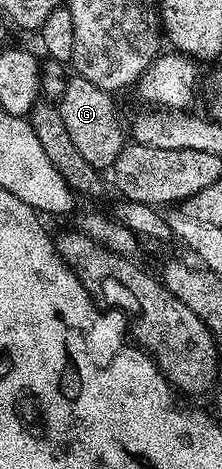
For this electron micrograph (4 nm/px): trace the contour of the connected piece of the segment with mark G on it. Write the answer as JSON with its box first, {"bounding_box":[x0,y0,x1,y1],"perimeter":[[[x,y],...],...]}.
{"bounding_box":[56,74,128,170],"perimeter":[[[77,74],[71,75],[64,86],[64,94],[56,102],[56,107],[60,110],[60,118],[64,118],[64,127],[68,129],[68,134],[72,137],[72,146],[80,150],[84,157],[84,162],[88,162],[92,167],[99,170],[109,169],[120,154],[120,150],[128,143],[127,133],[122,133],[122,124],[118,121],[118,116],[114,110],[115,98],[109,91],[101,89],[100,86],[93,85],[92,82]]]}

